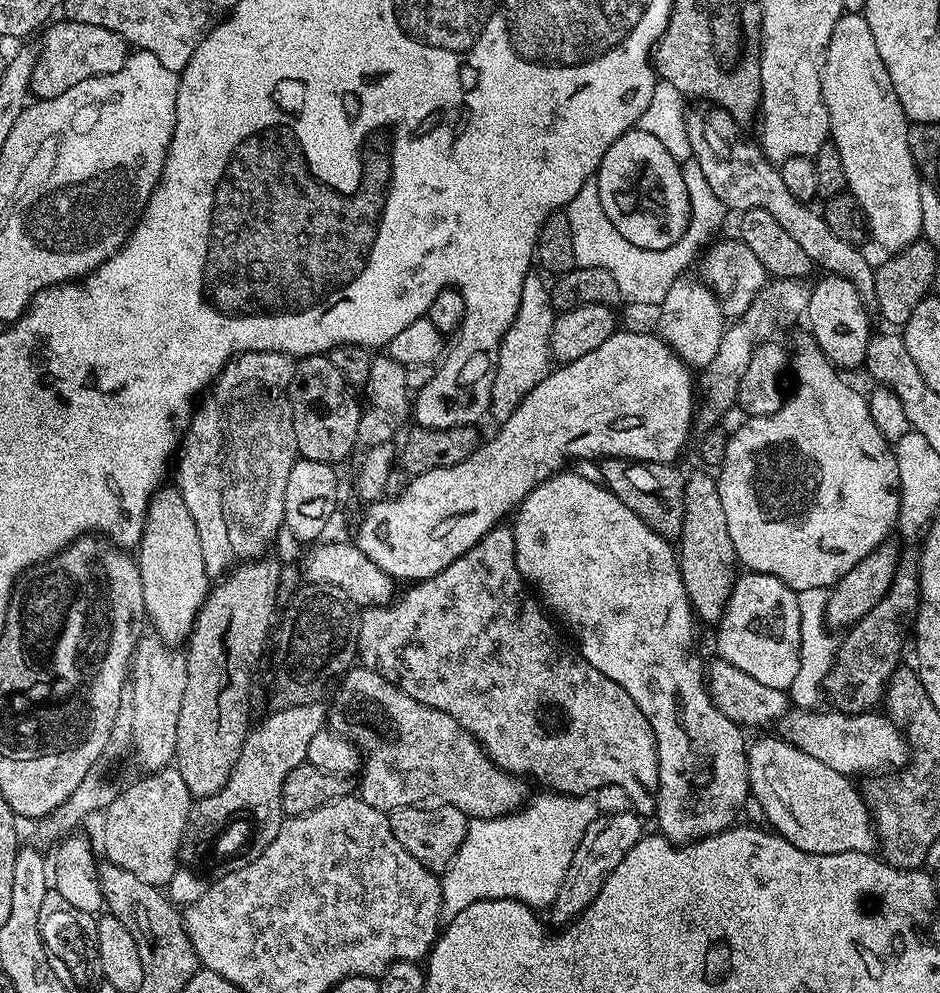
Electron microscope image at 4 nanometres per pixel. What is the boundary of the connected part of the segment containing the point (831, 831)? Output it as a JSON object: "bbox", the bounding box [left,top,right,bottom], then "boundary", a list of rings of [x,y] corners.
{"bbox":[747,735,878,854],"boundary":[[[779,735],[764,736],[761,740],[756,740],[747,745],[748,754],[748,791],[751,799],[760,803],[760,808],[764,811],[764,816],[769,820],[767,823],[771,825],[775,831],[780,833],[782,838],[786,838],[786,842],[790,842],[798,850],[806,850],[810,854],[846,854],[847,852],[871,852],[875,853],[878,848],[876,839],[876,829],[872,822],[872,813],[868,811],[867,804],[864,803],[863,797],[859,789],[852,788],[853,781],[849,777],[843,776],[838,770],[830,770],[830,766],[826,766],[826,762],[818,762],[818,758],[810,758],[810,754],[806,754],[801,748],[795,748],[789,744],[787,740]]]}

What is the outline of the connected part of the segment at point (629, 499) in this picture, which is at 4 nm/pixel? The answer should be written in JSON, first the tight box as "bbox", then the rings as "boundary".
{"bbox":[600,457,685,542],"boundary":[[[607,457],[600,462],[604,486],[615,494],[615,496],[634,512],[652,530],[662,538],[670,542],[676,542],[680,539],[682,522],[685,520],[685,473],[681,473],[677,465],[664,463],[650,463],[648,461],[632,461],[618,459],[616,457]]]}

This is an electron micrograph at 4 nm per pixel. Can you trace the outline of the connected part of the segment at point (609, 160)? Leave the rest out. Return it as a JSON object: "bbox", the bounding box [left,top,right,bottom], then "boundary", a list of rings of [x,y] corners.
{"bbox":[594,127,692,250],"boundary":[[[638,127],[622,133],[612,143],[594,179],[602,210],[622,238],[635,240],[646,250],[666,250],[678,243],[692,216],[690,184],[684,181],[683,170],[654,135]]]}

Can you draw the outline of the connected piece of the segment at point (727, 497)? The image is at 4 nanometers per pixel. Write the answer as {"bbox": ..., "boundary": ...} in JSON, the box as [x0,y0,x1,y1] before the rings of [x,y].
{"bbox":[716,334,900,592],"boundary":[[[803,334],[796,340],[796,349],[790,352],[790,376],[796,379],[796,385],[792,393],[787,393],[786,399],[781,403],[777,412],[772,416],[748,416],[745,424],[728,437],[726,446],[726,458],[718,469],[716,485],[718,486],[718,498],[722,498],[722,510],[726,513],[726,530],[730,530],[730,542],[734,542],[736,559],[749,572],[761,572],[777,576],[793,592],[802,590],[814,590],[815,588],[831,589],[866,554],[870,554],[879,544],[885,543],[888,536],[893,534],[897,527],[900,512],[900,484],[898,466],[895,464],[895,454],[889,441],[878,434],[878,426],[874,426],[874,418],[870,418],[867,395],[862,391],[855,392],[846,381],[836,366],[826,359],[824,352],[817,346],[811,335]]]}

